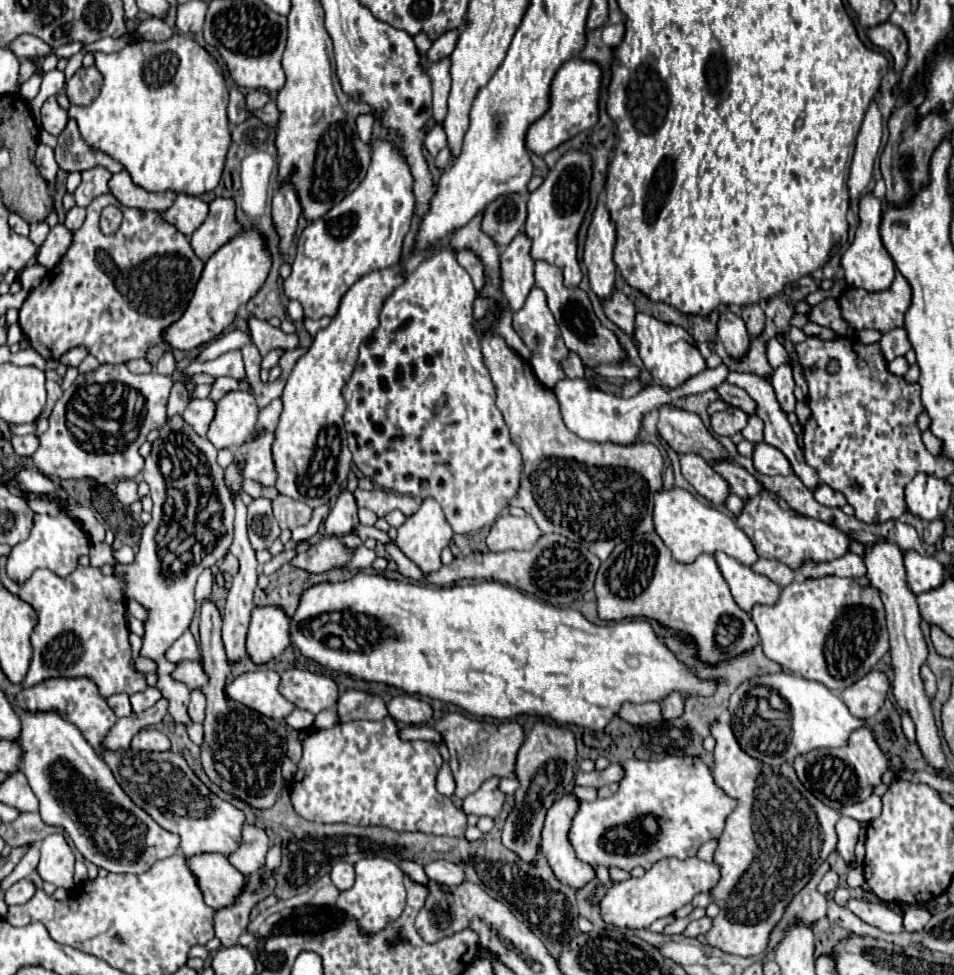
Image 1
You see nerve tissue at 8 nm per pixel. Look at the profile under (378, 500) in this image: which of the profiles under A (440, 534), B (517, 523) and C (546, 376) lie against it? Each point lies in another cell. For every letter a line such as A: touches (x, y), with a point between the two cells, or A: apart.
A: touches (416, 509)
B: apart
C: apart

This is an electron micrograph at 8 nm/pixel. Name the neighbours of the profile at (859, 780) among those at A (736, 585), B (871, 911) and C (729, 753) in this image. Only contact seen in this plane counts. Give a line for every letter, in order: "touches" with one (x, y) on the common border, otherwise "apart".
A: apart
B: apart
C: touches (815, 796)

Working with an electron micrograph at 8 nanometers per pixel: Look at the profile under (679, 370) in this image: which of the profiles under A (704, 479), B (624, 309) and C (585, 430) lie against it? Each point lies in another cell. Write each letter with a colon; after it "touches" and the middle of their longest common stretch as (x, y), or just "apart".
A: apart
B: touches (633, 323)
C: touches (682, 383)

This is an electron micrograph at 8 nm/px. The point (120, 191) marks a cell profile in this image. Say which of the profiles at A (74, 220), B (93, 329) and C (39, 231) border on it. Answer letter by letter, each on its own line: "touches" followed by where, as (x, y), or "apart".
A: apart
B: touches (133, 206)
C: apart

